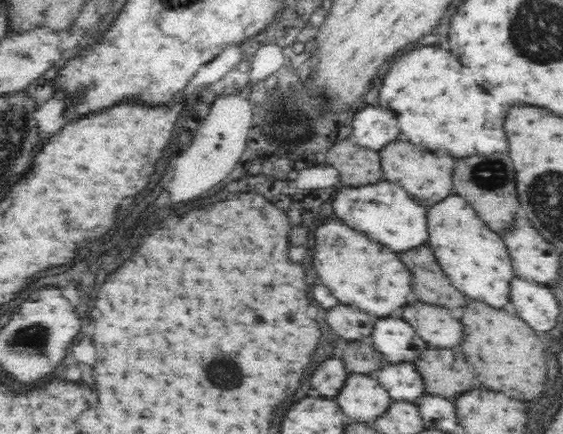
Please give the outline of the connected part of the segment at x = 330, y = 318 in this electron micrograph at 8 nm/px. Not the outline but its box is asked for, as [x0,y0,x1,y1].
[326,305,374,343]

